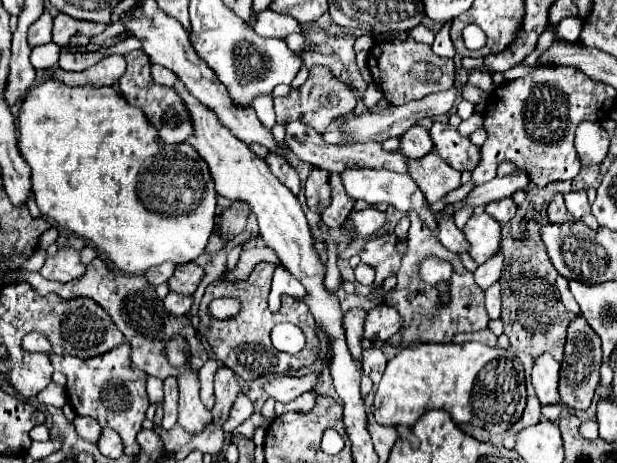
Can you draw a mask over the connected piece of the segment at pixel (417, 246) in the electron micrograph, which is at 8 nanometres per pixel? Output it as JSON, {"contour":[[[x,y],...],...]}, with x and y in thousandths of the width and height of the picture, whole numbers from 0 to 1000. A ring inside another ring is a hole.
{"contour":[[[661,460],[668,486],[661,499],[661,516],[658,516],[658,546],[652,555],[652,577],[642,590],[642,620],[632,624],[629,633],[622,633],[622,654],[645,667],[645,680],[652,685],[652,711],[632,728],[632,737],[626,737],[626,745],[642,749],[642,754],[655,754],[655,749],[668,749],[674,741],[729,741],[733,728],[739,719],[762,719],[762,715],[778,715],[788,711],[791,702],[791,676],[784,663],[784,629],[771,616],[768,594],[749,572],[746,551],[726,542],[710,516],[707,508],[700,508],[700,499],[681,477],[681,469],[674,460]],[[694,555],[713,555],[723,559],[736,572],[736,594],[729,607],[729,650],[720,654],[716,637],[707,620],[690,616],[674,585],[674,572]]]}

